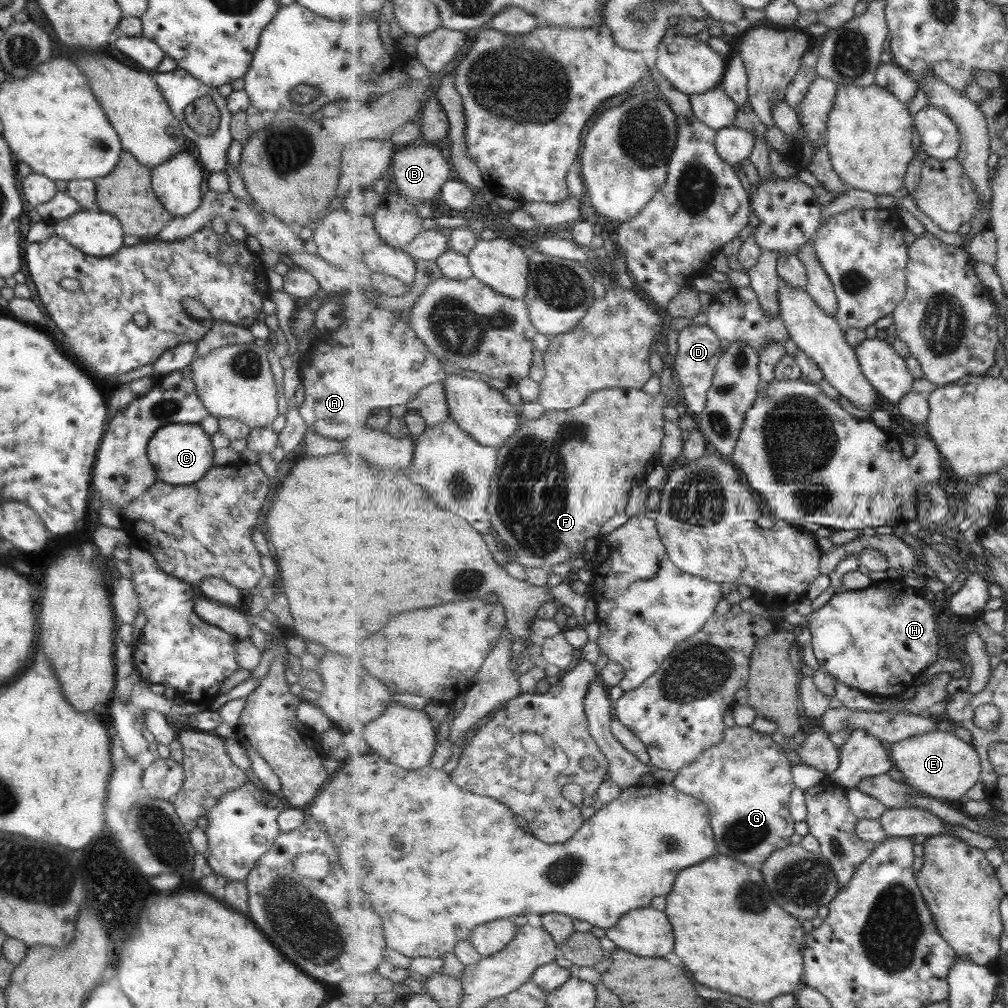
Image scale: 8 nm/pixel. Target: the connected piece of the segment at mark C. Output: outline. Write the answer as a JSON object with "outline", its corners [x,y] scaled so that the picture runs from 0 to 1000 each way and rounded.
{"outline":[[[168,421],[152,430],[145,443],[148,460],[154,465],[155,476],[172,482],[188,481],[199,476],[211,463],[208,433],[197,422]]]}

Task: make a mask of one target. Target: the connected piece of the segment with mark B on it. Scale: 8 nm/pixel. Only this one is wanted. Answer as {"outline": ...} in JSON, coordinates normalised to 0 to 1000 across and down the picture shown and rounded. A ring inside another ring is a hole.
{"outline":[[[415,140],[413,143],[393,149],[385,184],[390,185],[403,196],[413,200],[420,198],[420,196],[432,200],[432,194],[439,188],[440,183],[445,178],[447,178],[447,165],[443,163],[436,146]]]}

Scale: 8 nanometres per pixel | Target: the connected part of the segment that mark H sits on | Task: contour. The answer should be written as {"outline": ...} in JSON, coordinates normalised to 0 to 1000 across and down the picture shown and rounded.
{"outline":[[[882,570],[879,574],[866,576],[860,583],[840,584],[827,589],[816,603],[807,606],[803,612],[793,609],[789,600],[783,600],[777,605],[777,615],[791,624],[794,621],[802,622],[806,627],[806,640],[813,659],[833,677],[863,691],[886,691],[902,685],[914,668],[930,655],[932,649],[928,606],[935,604],[937,595],[922,598],[915,588],[914,583],[901,581],[896,575]]]}

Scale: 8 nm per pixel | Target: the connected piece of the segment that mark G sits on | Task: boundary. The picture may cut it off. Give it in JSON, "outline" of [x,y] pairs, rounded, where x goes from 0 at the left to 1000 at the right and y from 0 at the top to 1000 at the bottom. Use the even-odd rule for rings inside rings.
{"outline":[[[729,718],[727,721],[719,723],[718,734],[716,734],[714,738],[706,740],[706,742],[700,744],[689,756],[687,756],[684,760],[672,765],[666,778],[671,780],[672,784],[678,785],[680,788],[685,788],[689,792],[695,793],[695,796],[698,796],[699,800],[702,800],[703,806],[706,809],[706,820],[711,836],[711,847],[730,851],[734,855],[754,860],[761,854],[767,845],[775,841],[781,841],[781,839],[785,837],[785,829],[789,827],[789,815],[787,814],[787,812],[785,812],[785,806],[783,806],[785,786],[787,786],[787,782],[790,780],[786,762],[787,758],[784,755],[783,750],[779,747],[779,744],[765,732],[765,729],[751,726],[751,724],[745,722],[745,719],[735,720]]]}

